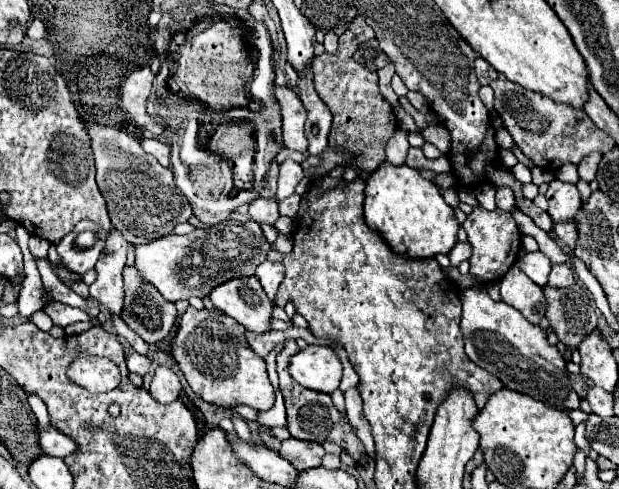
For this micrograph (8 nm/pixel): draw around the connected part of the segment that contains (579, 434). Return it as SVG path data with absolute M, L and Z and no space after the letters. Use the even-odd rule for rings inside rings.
M582 422L578 426L576 426L574 434L574 442L576 443L576 446L579 449L584 451L586 457L588 457L591 448L585 437L585 422Z

